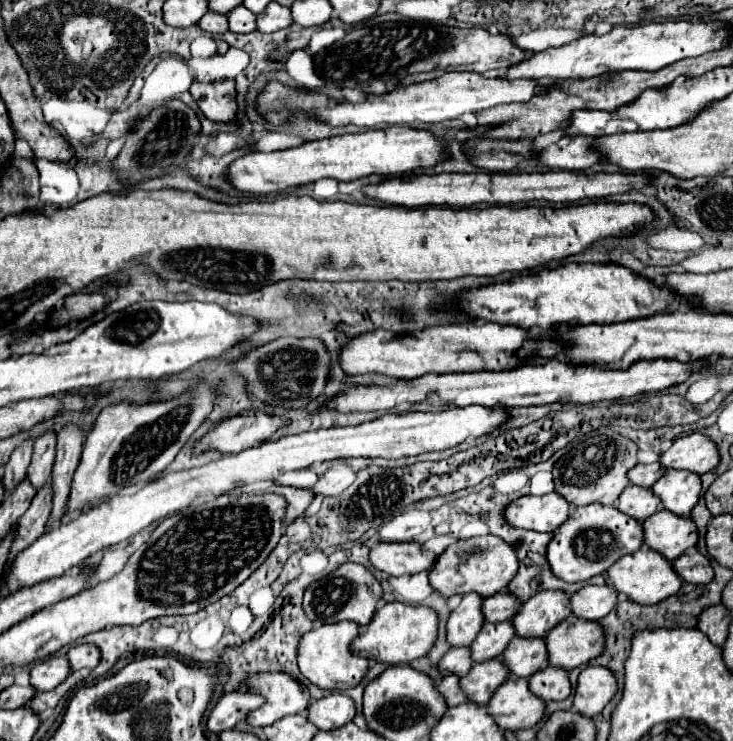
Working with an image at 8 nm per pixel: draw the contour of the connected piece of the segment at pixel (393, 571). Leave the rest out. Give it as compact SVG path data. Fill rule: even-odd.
M379 543L371 549L369 559L375 569L389 577L431 571L437 563L437 555L433 551L425 551L421 543Z

